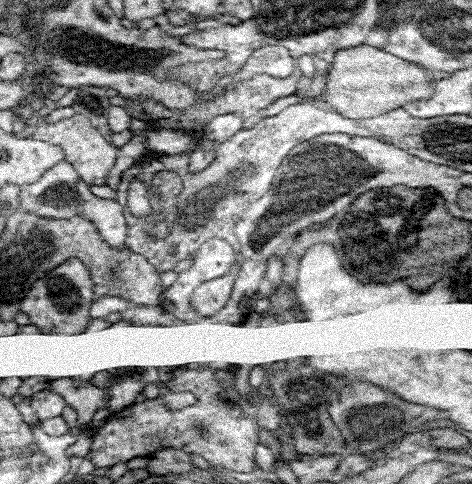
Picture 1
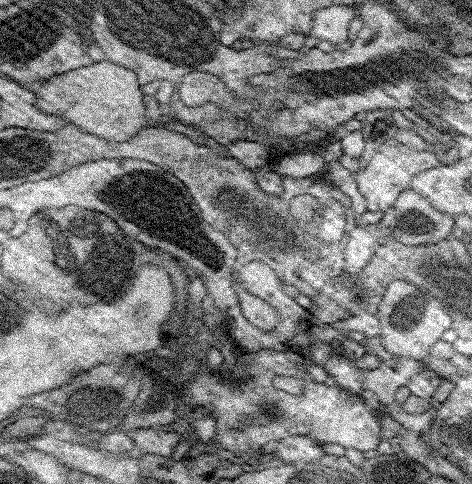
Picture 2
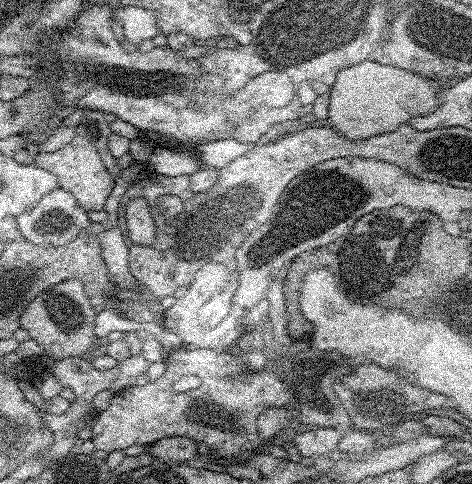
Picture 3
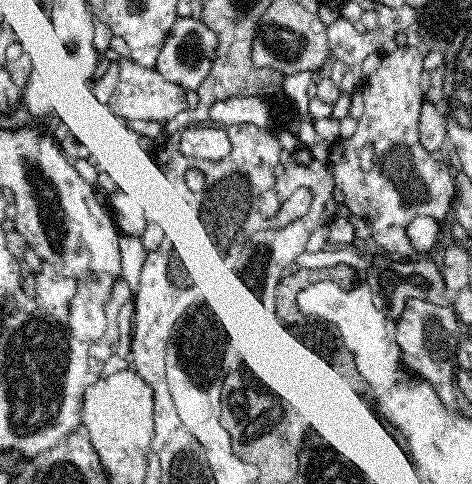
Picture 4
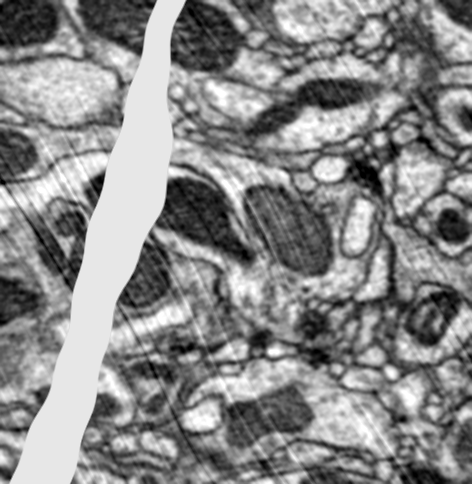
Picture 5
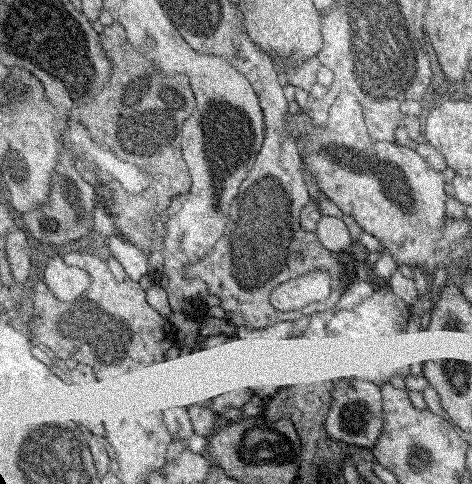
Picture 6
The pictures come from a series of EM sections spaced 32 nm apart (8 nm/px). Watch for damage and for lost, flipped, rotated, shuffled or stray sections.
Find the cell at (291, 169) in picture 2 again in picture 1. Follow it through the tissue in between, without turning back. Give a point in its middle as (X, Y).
(160, 143)

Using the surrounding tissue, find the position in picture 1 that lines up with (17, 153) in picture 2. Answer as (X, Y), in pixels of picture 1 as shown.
(454, 138)

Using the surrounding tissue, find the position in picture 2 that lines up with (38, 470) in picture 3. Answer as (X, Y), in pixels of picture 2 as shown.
(433, 470)

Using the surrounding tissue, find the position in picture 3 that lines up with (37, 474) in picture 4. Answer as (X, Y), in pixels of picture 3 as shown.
(412, 1)

